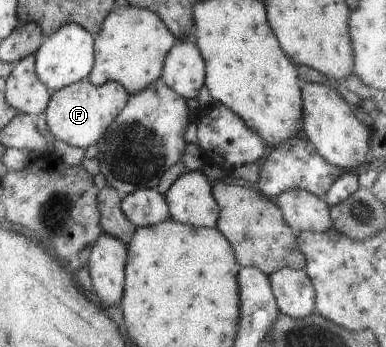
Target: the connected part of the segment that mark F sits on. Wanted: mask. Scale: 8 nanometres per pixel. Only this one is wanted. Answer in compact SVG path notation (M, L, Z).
M88 78L51 92L47 108L45 109L50 134L55 139L62 140L71 146L87 149L91 144L99 142L99 139L106 133L114 118L125 108L129 97L130 94L126 91L126 88L119 82L107 81L103 86L96 87L91 84Z

